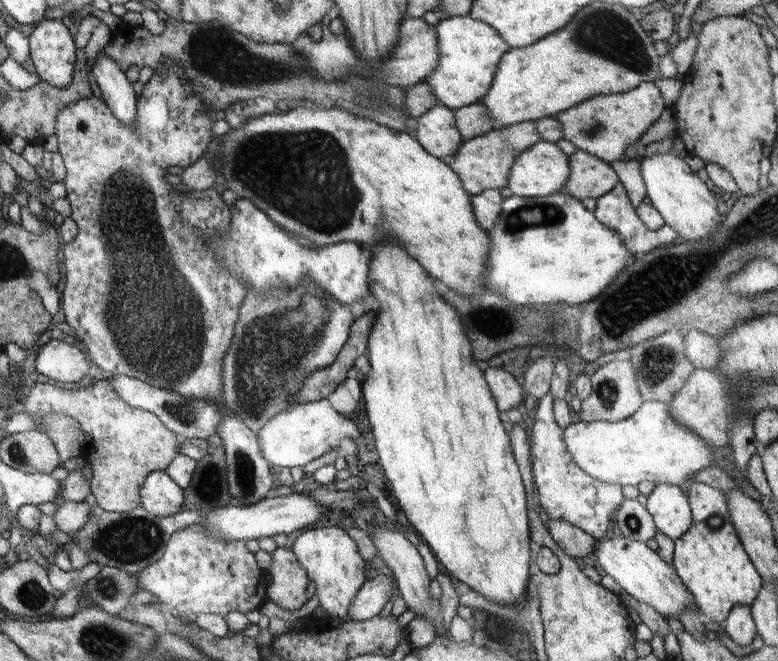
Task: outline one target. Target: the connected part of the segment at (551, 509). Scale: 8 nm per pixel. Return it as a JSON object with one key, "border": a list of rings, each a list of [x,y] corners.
{"border":[[[550,392],[538,401],[537,406],[538,412],[536,412],[528,437],[532,457],[532,475],[539,508],[544,509],[550,519],[564,520],[593,538],[605,537],[610,520],[614,518],[625,500],[623,488],[619,485],[604,484],[588,476],[584,470],[576,466],[572,456],[568,456],[568,452],[563,447],[563,429],[556,424],[554,419],[553,397]]]}

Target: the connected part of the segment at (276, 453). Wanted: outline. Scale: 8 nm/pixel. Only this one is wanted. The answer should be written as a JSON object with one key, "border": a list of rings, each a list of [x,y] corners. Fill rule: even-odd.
{"border":[[[323,399],[319,402],[298,403],[288,412],[280,412],[272,416],[272,419],[264,424],[264,428],[260,428],[258,436],[262,440],[260,454],[272,469],[277,470],[281,467],[303,468],[334,448],[341,450],[340,441],[344,438],[350,440],[358,438],[360,430],[352,420],[340,416],[336,410],[333,410],[327,399]]]}

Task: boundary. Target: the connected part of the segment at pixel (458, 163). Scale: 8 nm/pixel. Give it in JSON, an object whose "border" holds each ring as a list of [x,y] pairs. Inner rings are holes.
{"border":[[[534,122],[514,124],[506,128],[497,128],[484,134],[476,136],[468,141],[463,141],[454,156],[448,156],[443,162],[458,176],[460,184],[470,195],[478,195],[487,189],[500,189],[508,184],[512,162],[520,152],[531,148],[534,144],[541,142]]]}

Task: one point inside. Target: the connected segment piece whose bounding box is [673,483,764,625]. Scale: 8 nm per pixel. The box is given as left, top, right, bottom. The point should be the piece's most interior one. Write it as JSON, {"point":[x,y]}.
{"point":[710,560]}

